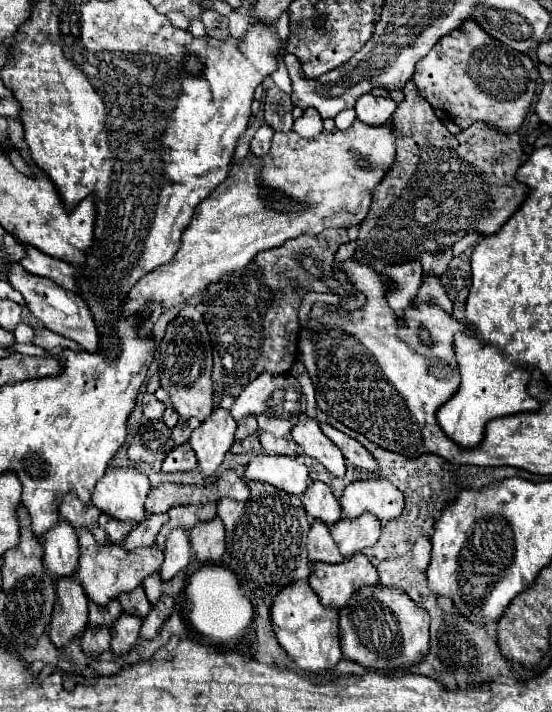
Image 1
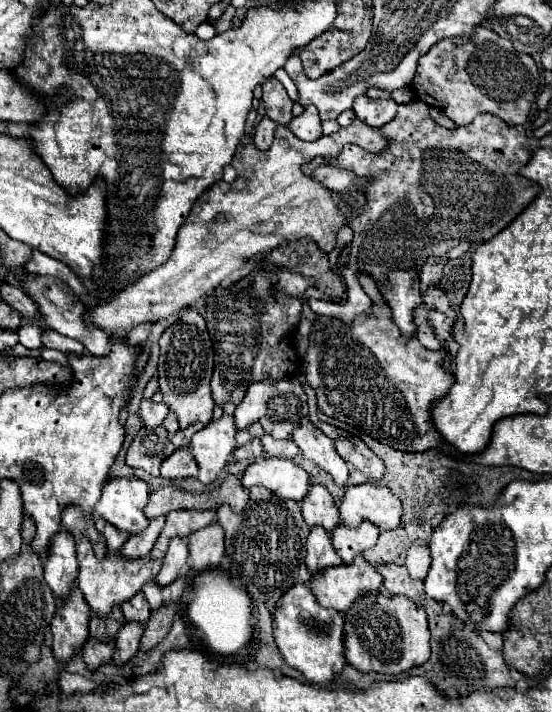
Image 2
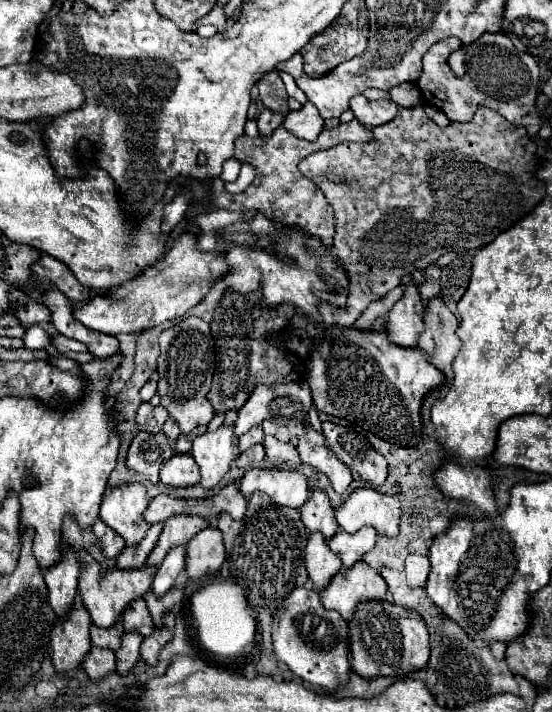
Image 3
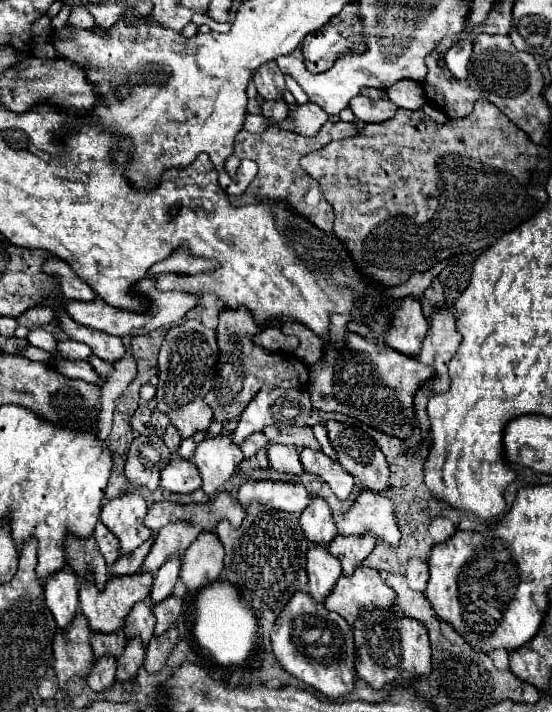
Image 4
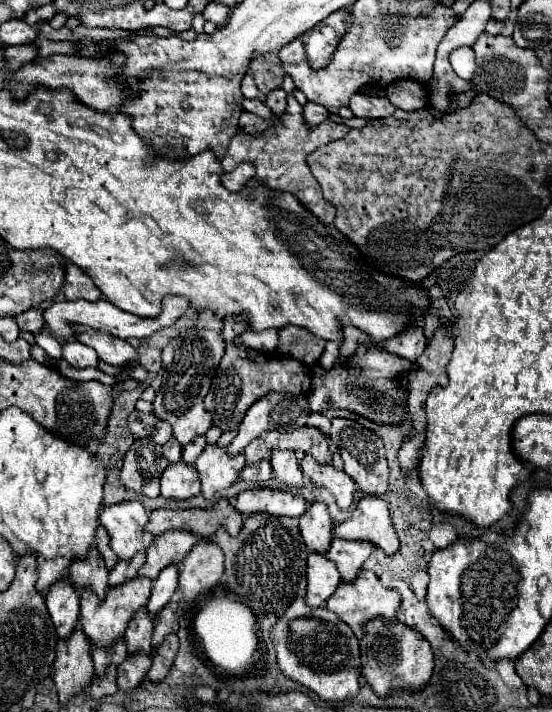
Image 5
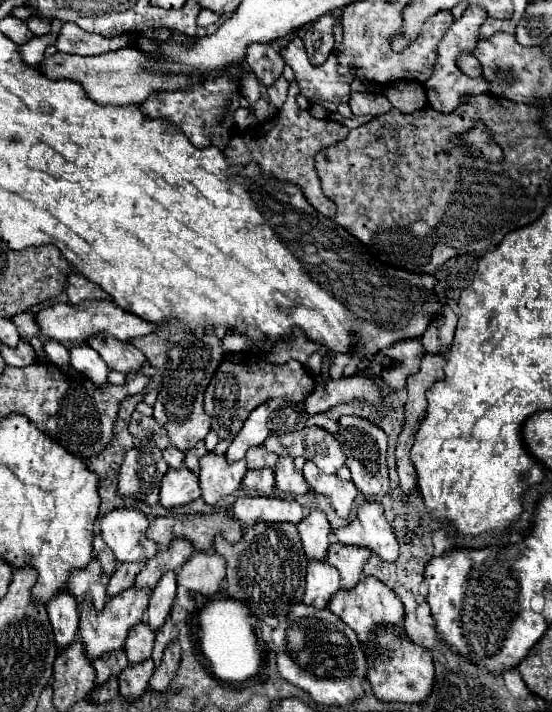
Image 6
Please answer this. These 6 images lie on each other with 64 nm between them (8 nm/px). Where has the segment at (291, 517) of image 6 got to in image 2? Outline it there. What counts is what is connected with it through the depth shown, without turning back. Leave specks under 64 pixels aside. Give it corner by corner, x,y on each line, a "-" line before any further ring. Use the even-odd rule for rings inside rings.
262,458
250,464
242,476
244,490
252,486
264,486
274,492
280,500
300,502
308,488
310,480
304,468
286,458

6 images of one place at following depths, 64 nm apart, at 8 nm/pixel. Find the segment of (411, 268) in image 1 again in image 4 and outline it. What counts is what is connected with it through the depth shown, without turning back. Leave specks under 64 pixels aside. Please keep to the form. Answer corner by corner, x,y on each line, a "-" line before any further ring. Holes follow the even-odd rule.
406,296
394,310
392,320
394,322
390,324
390,328
384,336
384,344
410,356
410,358
416,358
422,348
426,330
428,330
420,302

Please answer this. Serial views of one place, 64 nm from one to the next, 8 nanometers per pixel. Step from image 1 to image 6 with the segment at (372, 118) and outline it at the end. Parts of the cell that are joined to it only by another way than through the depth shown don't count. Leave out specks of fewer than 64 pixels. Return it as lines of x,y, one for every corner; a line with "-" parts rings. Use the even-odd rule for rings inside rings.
352,92
348,104
356,116
362,116
362,114
382,116
392,110
392,104
388,102
386,96
370,94
370,92

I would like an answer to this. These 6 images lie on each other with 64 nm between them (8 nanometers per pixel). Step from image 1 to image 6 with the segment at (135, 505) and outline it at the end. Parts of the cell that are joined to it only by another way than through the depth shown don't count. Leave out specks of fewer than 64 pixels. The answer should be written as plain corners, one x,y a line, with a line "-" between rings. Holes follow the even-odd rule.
118,508
98,520
100,536
120,564
144,562
158,552
158,546
146,538
146,528
148,518
134,508

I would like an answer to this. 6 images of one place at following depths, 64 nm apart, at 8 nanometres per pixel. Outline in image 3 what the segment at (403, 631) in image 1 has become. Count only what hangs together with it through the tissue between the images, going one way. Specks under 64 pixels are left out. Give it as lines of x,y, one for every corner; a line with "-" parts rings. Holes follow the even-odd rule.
364,602
358,604
352,620
348,622
348,628
352,670
366,680
378,676
406,676
414,670
426,668
428,664
428,630
424,620
412,610
406,610
390,602

